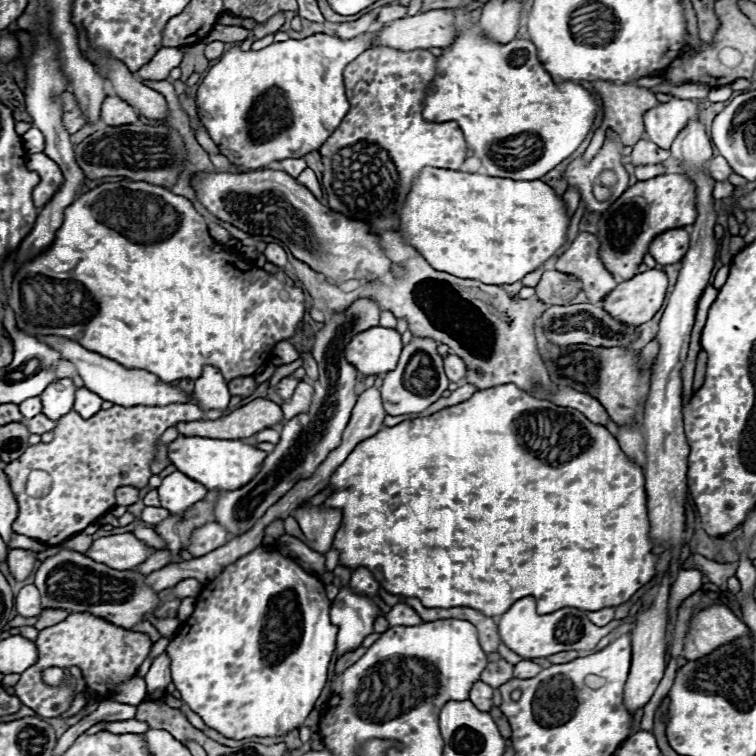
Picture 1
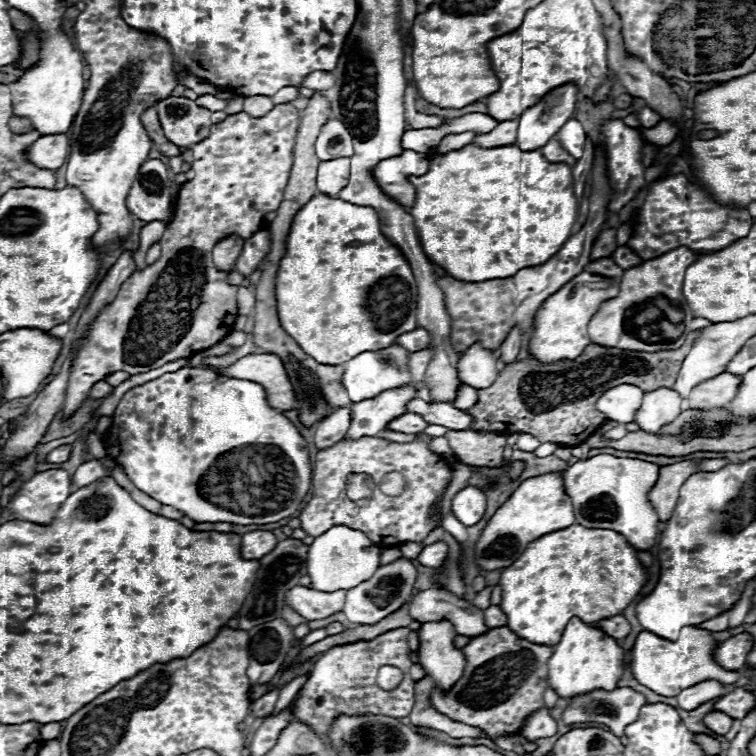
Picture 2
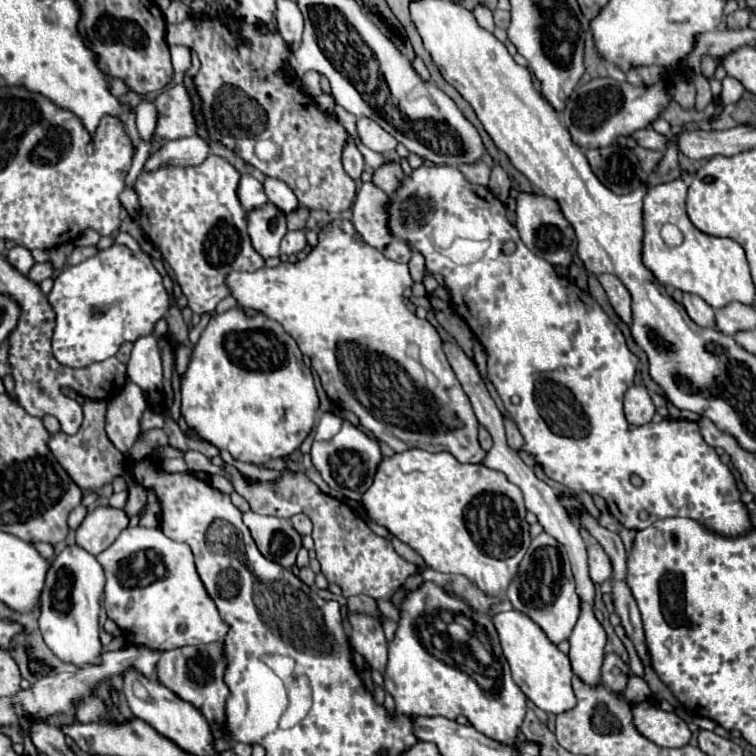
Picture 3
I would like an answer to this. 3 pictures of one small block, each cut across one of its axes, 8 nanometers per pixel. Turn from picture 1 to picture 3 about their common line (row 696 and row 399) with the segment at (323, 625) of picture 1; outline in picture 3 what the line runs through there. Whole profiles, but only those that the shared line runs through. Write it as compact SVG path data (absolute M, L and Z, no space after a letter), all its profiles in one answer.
M240 308L210 318L182 378L182 416L190 428L216 448L228 450L240 462L264 464L272 458L290 456L304 442L316 424L316 410L318 396L312 372L304 366L294 338L276 320L264 314L250 318Z

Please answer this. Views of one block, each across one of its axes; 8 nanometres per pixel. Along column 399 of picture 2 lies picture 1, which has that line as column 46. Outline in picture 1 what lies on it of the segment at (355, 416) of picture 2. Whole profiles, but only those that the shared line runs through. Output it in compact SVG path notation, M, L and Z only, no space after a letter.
M62 378L50 384L40 396L42 414L46 414L50 420L60 420L74 406L74 390L76 386L70 378Z

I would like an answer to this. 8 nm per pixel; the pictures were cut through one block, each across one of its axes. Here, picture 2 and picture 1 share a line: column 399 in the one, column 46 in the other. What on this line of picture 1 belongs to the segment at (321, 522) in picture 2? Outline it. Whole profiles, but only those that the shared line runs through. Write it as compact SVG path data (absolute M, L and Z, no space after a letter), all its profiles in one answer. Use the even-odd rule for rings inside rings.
M168 404L166 408L112 406L96 412L88 420L70 410L56 422L52 442L40 442L26 448L18 460L4 466L8 486L18 502L18 516L12 522L12 530L48 546L58 546L82 532L90 522L102 518L116 506L116 488L134 486L140 490L148 486L148 478L152 476L150 464L156 458L154 444L166 428L192 420L192 404ZM32 470L46 470L52 476L52 488L44 498L28 498L24 492L26 478Z

